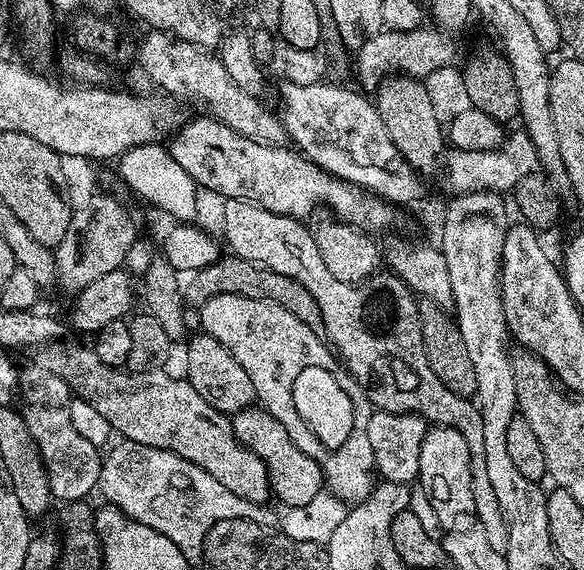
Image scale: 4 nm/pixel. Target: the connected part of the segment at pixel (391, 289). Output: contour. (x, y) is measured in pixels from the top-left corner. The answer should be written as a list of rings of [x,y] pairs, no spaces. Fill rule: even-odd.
[[[227,198],[222,205],[222,234],[230,245],[229,253],[245,262],[253,262],[256,266],[271,270],[282,276],[291,277],[308,290],[322,313],[329,341],[338,345],[338,354],[346,361],[349,377],[355,379],[362,387],[365,397],[371,398],[380,410],[410,412],[418,406],[430,406],[434,413],[433,421],[443,426],[455,426],[468,440],[468,452],[472,464],[472,492],[474,493],[473,517],[478,517],[477,525],[484,532],[492,552],[505,554],[508,548],[508,524],[502,515],[500,500],[496,500],[496,492],[492,492],[492,483],[488,481],[488,468],[484,468],[484,424],[481,413],[473,401],[461,398],[452,393],[432,372],[422,347],[422,333],[418,327],[416,298],[393,272],[375,272],[361,284],[336,280],[324,268],[324,260],[320,260],[320,248],[316,248],[313,233],[305,230],[303,223],[297,218],[268,211],[264,207],[241,198]]]

